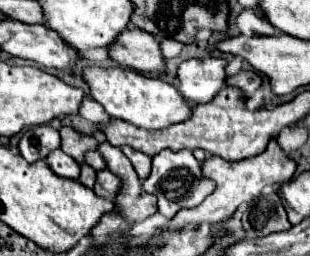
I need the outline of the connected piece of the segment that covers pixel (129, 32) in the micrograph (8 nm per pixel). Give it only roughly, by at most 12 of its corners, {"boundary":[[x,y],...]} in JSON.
{"boundary":[[126,27],[108,55],[134,71],[164,71],[154,35]]}

